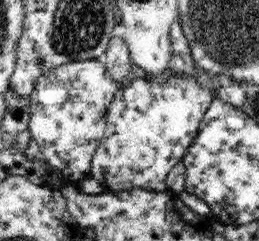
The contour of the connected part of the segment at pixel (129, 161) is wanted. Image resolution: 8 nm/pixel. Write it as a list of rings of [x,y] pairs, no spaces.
[[[194,77],[170,80],[131,80],[130,88],[118,89],[106,113],[104,138],[91,162],[92,179],[106,191],[117,192],[141,187],[166,191],[169,172],[183,160],[188,146],[198,134],[200,121],[211,105],[213,92],[202,88]]]

